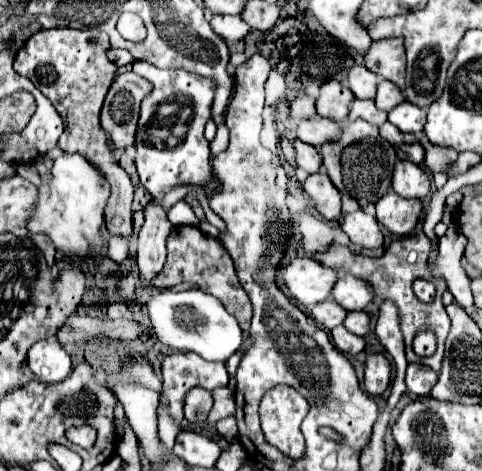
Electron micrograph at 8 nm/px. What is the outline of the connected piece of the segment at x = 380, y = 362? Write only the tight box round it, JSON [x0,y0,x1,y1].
[364,354,390,396]

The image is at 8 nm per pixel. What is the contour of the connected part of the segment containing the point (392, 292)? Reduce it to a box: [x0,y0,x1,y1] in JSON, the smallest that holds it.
[298,230,450,372]

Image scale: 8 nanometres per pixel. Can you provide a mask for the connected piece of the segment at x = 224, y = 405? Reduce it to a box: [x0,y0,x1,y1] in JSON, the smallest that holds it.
[208,388,234,424]

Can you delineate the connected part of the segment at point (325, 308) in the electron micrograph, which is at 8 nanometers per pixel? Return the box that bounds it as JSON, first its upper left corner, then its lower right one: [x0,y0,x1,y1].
[310,300,346,330]

